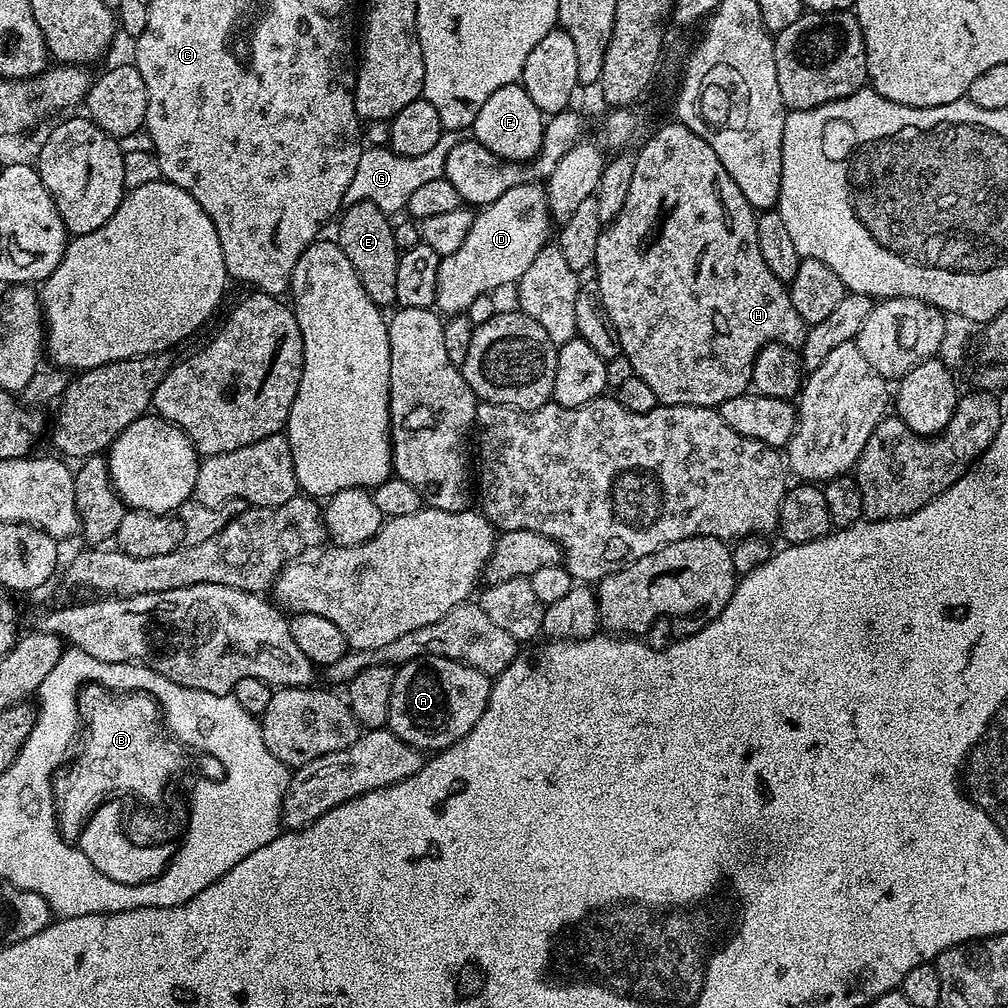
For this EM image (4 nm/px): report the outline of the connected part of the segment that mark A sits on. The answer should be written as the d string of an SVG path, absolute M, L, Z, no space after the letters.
M441 656L408 660L395 669L395 674L386 727L402 742L421 750L449 748L470 734L478 718L482 718L482 710L486 710L492 689L492 680L486 674Z

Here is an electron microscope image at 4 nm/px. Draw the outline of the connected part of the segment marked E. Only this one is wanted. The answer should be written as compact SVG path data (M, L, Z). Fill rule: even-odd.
M360 202L347 205L339 220L338 243L346 254L346 258L350 258L350 266L354 266L354 270L358 274L358 282L362 282L362 290L366 290L366 294L370 294L370 298L375 304L395 305L401 251L394 244L394 224L389 213L378 210L378 206L374 206L370 202Z

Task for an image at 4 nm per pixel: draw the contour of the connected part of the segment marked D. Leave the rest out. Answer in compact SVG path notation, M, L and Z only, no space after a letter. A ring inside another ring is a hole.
M536 182L506 190L502 198L483 205L473 215L466 242L454 254L441 259L435 307L448 318L464 314L479 295L495 293L495 288L507 284L515 285L526 274L530 262L534 262L538 250L549 243L552 224L554 217L548 209L547 191Z

